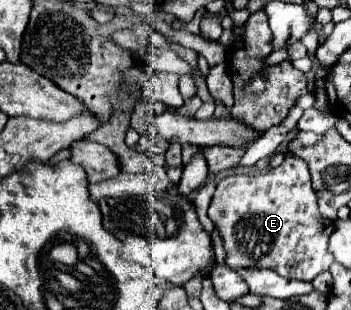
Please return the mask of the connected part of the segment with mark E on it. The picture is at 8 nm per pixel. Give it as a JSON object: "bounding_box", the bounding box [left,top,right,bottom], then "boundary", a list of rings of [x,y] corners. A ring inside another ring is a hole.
{"bounding_box":[209,156,335,280],"boundary":[[[287,156],[281,166],[261,174],[233,174],[223,178],[211,198],[209,218],[213,220],[215,228],[219,228],[223,246],[227,250],[227,266],[235,272],[245,268],[269,268],[285,278],[313,280],[321,272],[329,270],[329,266],[335,262],[333,254],[329,252],[329,238],[335,230],[335,222],[319,214],[317,196],[311,188],[311,176],[301,158]]]}

